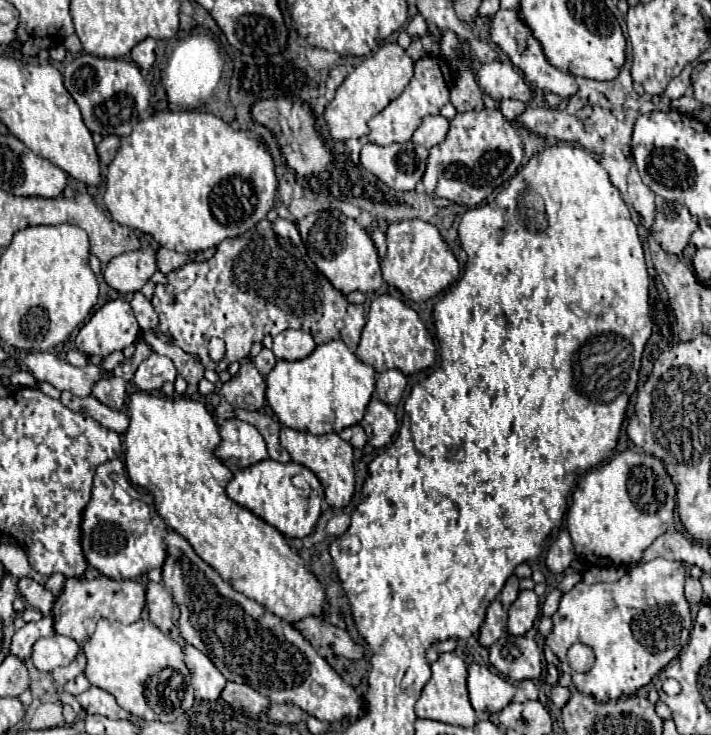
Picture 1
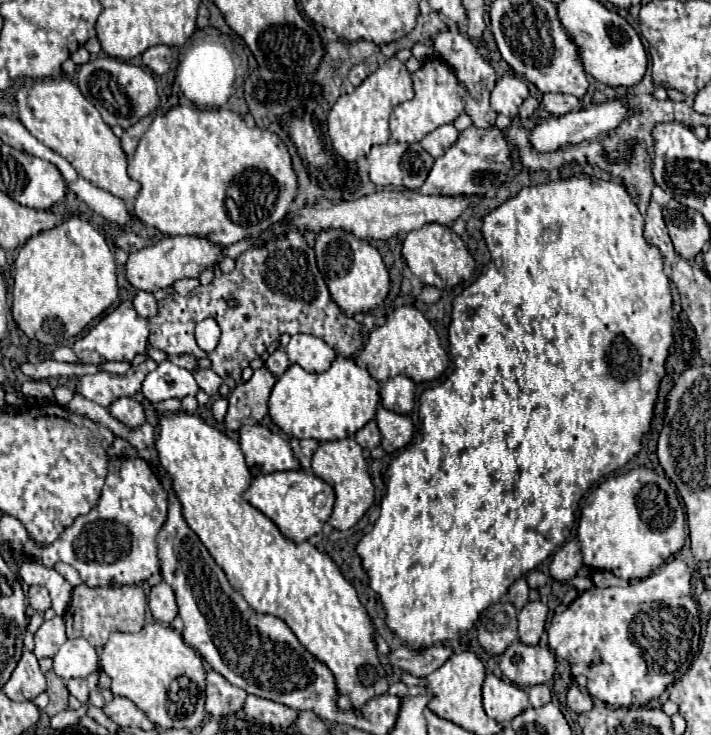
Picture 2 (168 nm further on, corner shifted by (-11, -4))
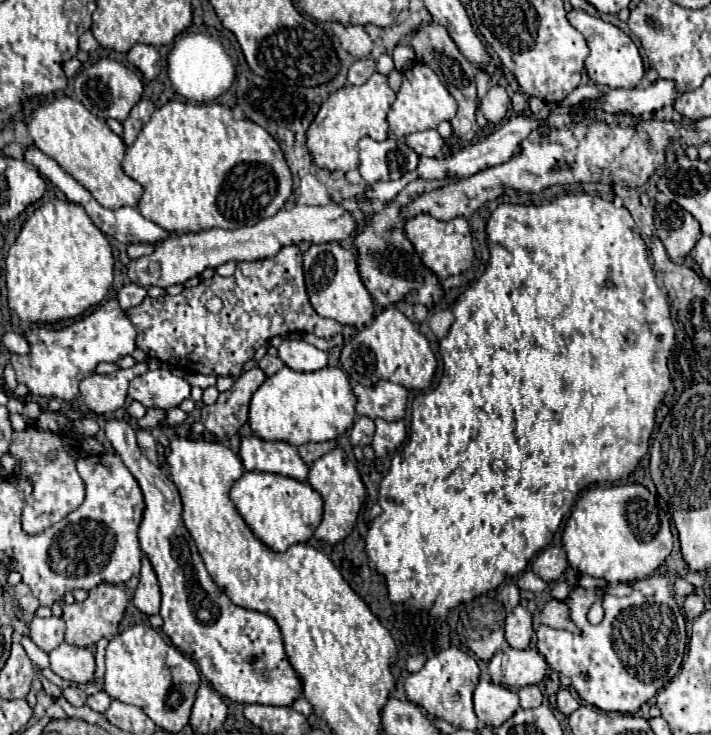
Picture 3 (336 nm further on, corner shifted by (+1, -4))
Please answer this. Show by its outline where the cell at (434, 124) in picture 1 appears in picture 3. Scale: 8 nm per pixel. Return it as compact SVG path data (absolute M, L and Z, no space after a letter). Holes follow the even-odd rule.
M436 129L412 133L406 137L406 145L414 149L420 157L438 157L444 147L444 139Z

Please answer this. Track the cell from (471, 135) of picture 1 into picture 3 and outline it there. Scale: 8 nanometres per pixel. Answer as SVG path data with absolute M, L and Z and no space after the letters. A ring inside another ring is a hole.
M416 179L412 183L406 185L404 191L398 193L398 197L388 203L382 211L370 215L366 219L366 227L354 237L354 249L358 253L358 269L360 269L360 279L364 281L364 287L368 289L372 301L386 309L398 301L408 301L408 303L420 303L428 309L432 309L434 305L438 305L444 297L440 279L420 261L414 245L410 243L410 239L406 237L404 229L396 229L396 217L400 215L402 207L408 205L408 201L414 201L418 195L426 193L426 191L434 191L442 185L446 185L448 179L444 181L424 181L424 179Z

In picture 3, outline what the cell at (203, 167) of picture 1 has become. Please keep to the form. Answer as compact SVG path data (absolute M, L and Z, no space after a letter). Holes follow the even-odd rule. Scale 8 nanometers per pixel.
M168 101L154 111L152 119L138 133L134 145L126 149L122 161L124 173L144 187L138 209L146 219L172 233L198 233L212 227L238 229L244 225L256 225L280 211L292 195L292 173L286 165L284 153L266 129L245 117L235 119L233 113L234 109L220 103L192 105L182 101Z

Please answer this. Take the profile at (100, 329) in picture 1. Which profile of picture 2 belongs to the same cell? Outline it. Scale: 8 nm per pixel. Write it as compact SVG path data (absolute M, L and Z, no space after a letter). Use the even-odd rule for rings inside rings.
M122 301L112 313L108 313L96 327L92 327L84 337L80 337L72 349L80 363L102 363L102 361L132 361L136 355L146 351L148 343L148 319L140 317L132 301Z

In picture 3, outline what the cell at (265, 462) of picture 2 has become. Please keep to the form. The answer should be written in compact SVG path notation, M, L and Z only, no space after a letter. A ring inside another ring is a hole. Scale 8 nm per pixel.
M256 435L242 439L240 445L240 457L246 471L266 471L266 473L278 473L284 477L298 479L302 483L308 483L308 465L300 459L298 449L294 445L288 445L284 441L262 441Z

